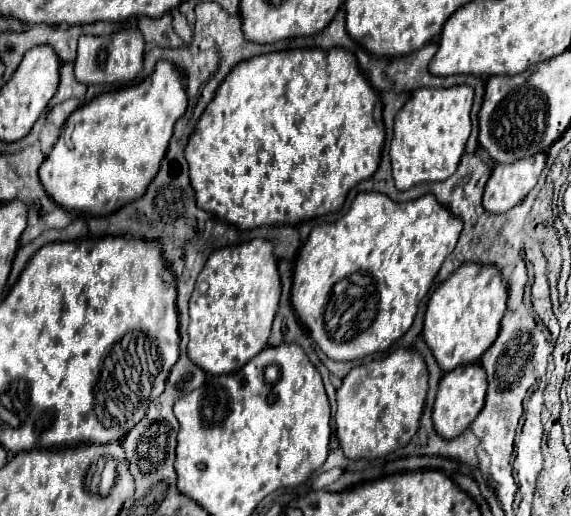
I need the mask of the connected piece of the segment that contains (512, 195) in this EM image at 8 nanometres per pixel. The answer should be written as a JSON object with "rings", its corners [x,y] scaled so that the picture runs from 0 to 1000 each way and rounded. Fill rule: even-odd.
{"rings":[[[944,297],[888,320],[867,320],[849,362],[846,401],[856,413],[884,413],[912,393],[919,378],[937,362],[954,312],[954,297]]]}

